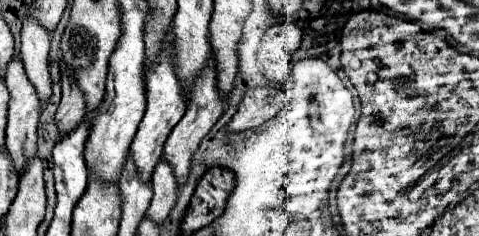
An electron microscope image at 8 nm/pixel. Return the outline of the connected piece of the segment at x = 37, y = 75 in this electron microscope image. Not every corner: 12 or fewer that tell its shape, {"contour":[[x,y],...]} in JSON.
{"contour":[[24,19],[20,61],[42,107],[52,97],[50,35]]}

